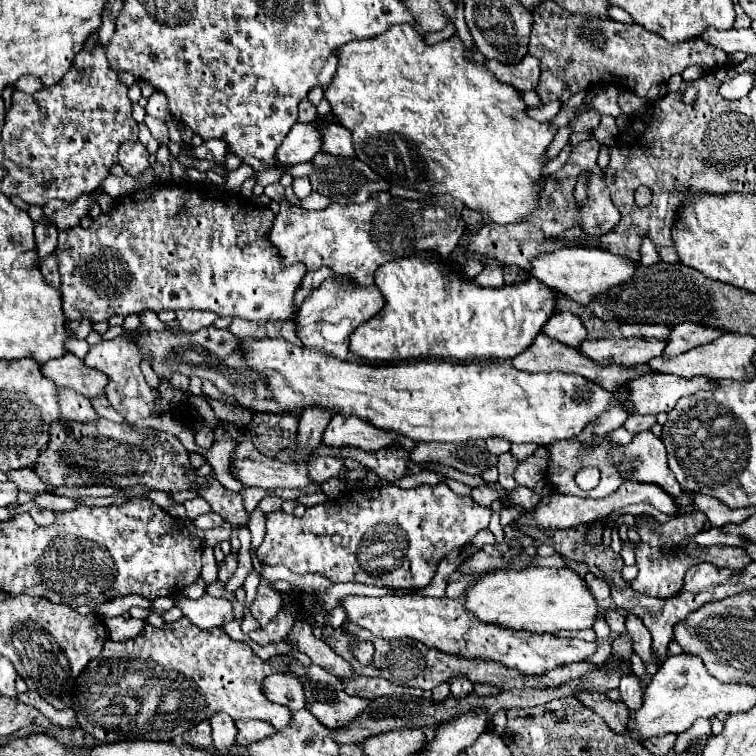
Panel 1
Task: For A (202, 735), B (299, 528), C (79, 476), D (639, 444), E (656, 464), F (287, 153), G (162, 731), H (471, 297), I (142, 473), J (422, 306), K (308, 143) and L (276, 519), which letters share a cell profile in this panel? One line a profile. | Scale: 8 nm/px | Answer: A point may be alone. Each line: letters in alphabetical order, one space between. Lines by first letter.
A
B L
C I
D E
F K
G
H J

